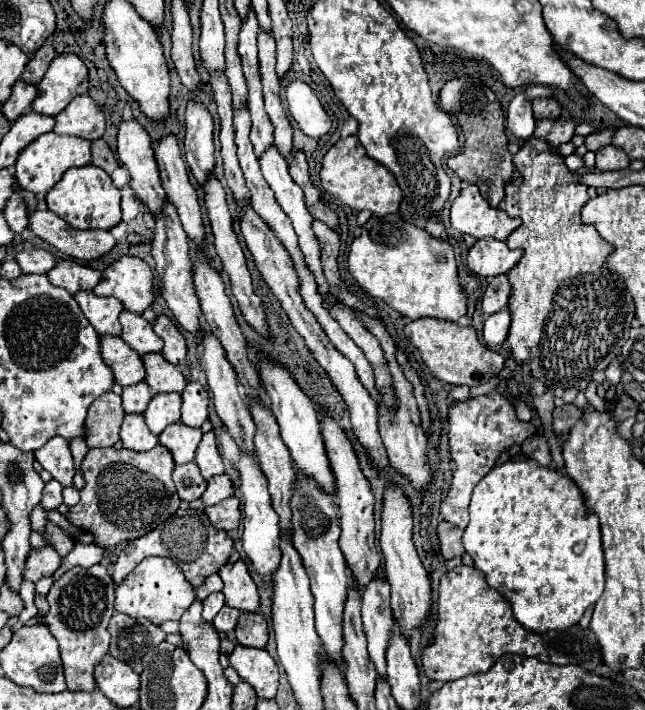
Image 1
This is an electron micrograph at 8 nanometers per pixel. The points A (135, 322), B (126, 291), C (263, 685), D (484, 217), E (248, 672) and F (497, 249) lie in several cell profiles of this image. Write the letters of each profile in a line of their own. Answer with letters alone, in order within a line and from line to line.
A
B
C E
D
F

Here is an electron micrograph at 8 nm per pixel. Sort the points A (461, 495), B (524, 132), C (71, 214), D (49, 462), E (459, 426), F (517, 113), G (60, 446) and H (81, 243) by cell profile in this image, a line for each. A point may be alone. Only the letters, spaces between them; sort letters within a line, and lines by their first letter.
A E
B F
C
D G
H

